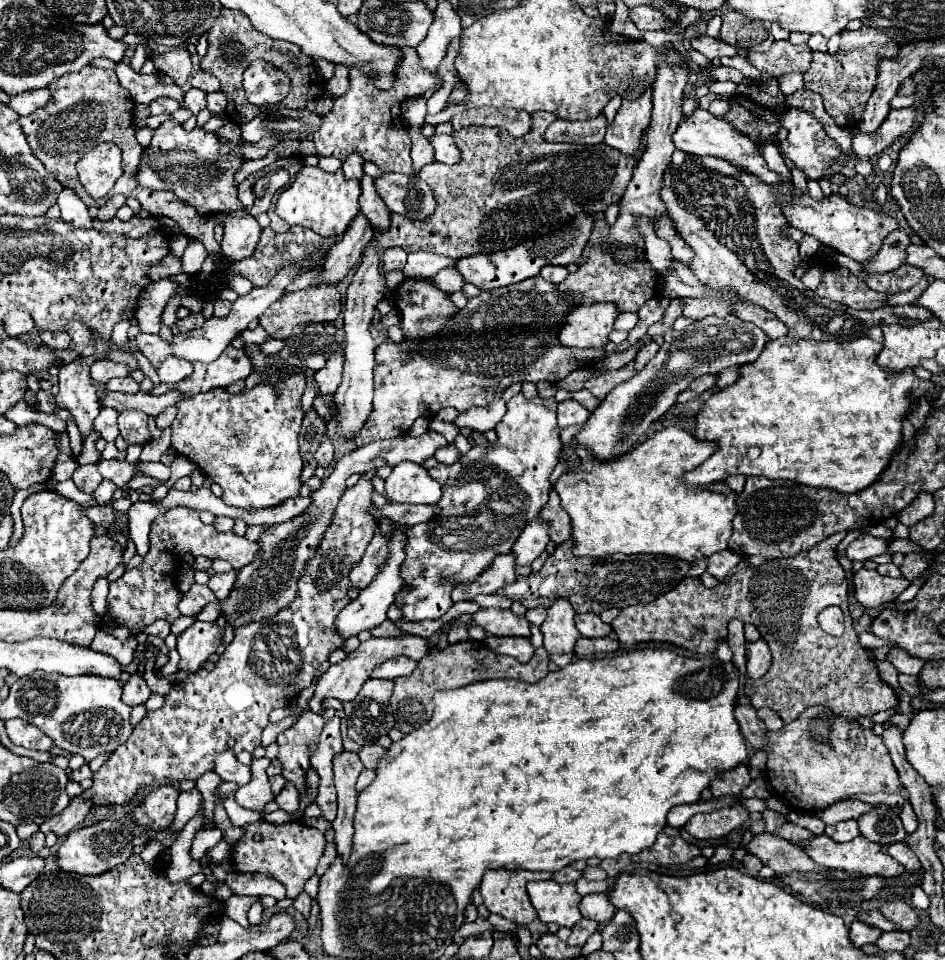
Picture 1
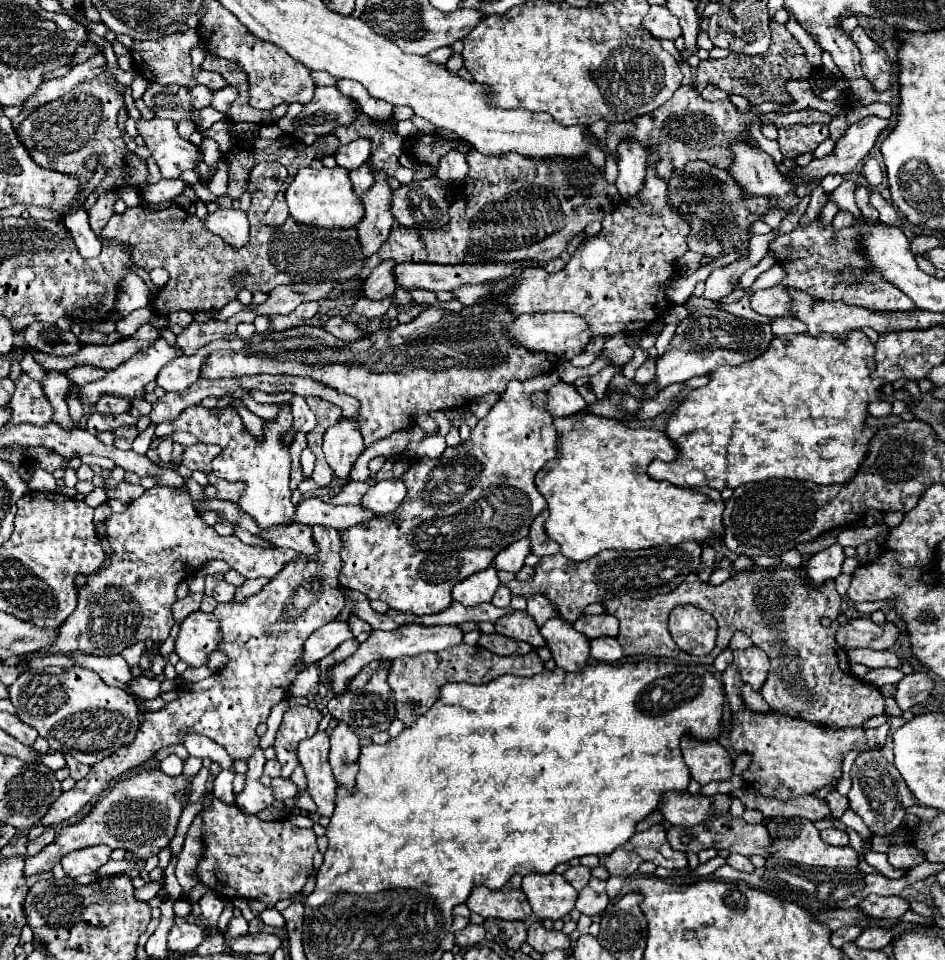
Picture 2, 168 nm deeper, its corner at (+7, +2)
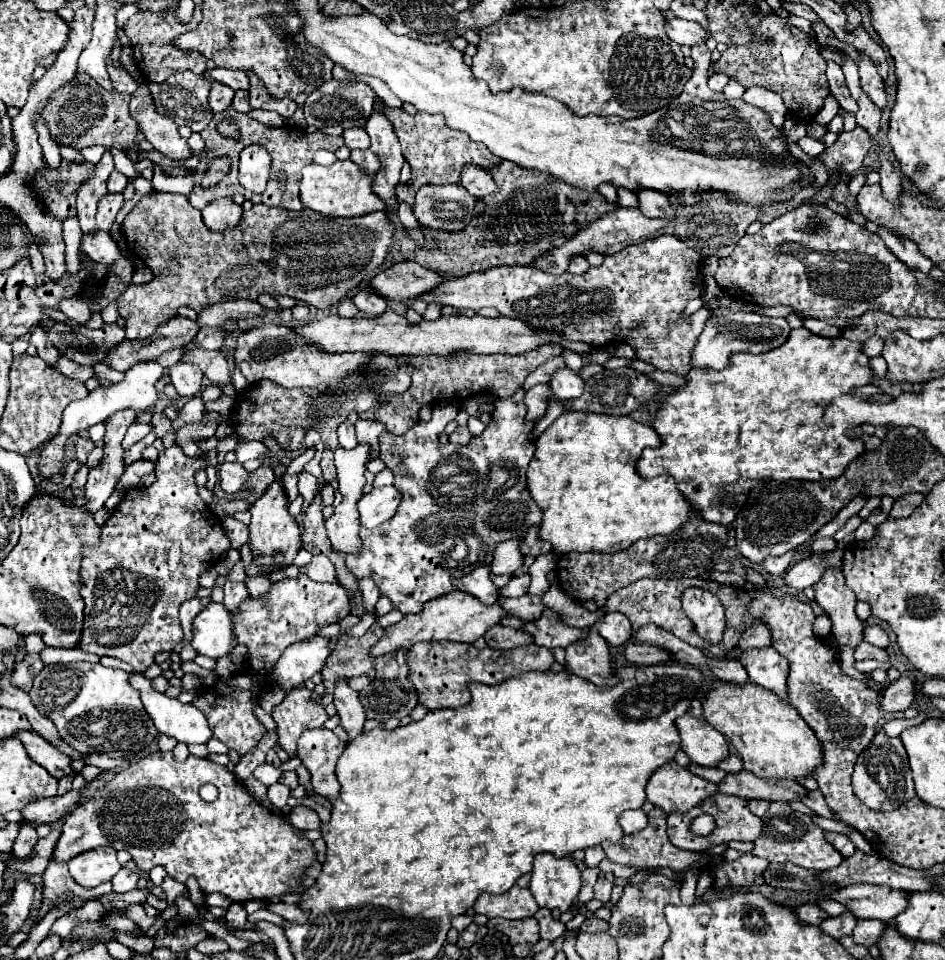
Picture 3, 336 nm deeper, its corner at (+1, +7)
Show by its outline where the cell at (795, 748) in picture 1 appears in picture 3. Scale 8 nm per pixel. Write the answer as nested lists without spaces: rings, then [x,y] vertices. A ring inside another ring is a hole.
[[[717,681],[703,705],[705,719],[723,733],[741,755],[745,771],[761,779],[801,779],[809,777],[823,759],[821,741],[805,719],[789,703],[757,685],[729,685]]]

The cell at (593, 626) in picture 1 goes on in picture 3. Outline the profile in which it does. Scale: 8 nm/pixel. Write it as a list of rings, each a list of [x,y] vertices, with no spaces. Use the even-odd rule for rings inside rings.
[[[605,613],[597,619],[593,629],[609,643],[609,645],[623,645],[631,639],[631,623],[623,613]]]

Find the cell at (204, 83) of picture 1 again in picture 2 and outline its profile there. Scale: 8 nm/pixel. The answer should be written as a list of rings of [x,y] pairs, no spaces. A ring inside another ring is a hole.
[[[201,70],[201,72],[197,74],[197,84],[203,84],[203,86],[207,86],[207,88],[211,88],[211,90],[221,90],[221,88],[227,86],[227,82],[223,82],[221,74],[217,74],[217,72],[207,72],[207,70]]]

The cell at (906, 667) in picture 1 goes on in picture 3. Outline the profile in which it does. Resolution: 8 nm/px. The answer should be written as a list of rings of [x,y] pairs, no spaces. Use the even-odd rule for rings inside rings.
[[[859,643],[857,645],[857,649],[855,649],[855,659],[857,661],[863,661],[863,659],[875,659],[875,661],[881,661],[881,663],[885,663],[885,661],[889,661],[889,653],[887,653],[887,649],[881,649],[881,647],[877,647],[877,645],[871,645],[871,643]]]

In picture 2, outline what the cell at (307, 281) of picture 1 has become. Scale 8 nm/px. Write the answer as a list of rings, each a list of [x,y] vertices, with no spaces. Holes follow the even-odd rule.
[[[249,309],[240,311],[239,313],[231,316],[227,322],[203,322],[203,324],[189,324],[179,336],[177,336],[177,346],[183,350],[185,356],[193,356],[197,354],[197,350],[213,340],[227,338],[231,334],[235,334],[237,324],[239,323],[253,323],[256,315]]]

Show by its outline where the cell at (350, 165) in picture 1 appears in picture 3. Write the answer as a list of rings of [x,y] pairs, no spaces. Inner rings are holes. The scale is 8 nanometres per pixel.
[[[351,127],[343,131],[345,147],[349,149],[369,149],[369,135],[361,127]]]

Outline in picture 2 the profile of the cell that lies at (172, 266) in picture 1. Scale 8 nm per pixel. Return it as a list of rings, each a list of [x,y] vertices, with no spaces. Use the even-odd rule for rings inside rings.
[[[261,162],[251,170],[247,186],[253,194],[253,202],[247,212],[251,238],[243,248],[231,248],[227,242],[217,240],[215,234],[205,230],[197,216],[187,214],[187,210],[175,206],[175,202],[167,210],[149,210],[139,204],[127,208],[123,214],[113,214],[101,236],[113,238],[125,246],[133,264],[145,270],[159,266],[169,272],[169,282],[157,292],[157,298],[153,298],[153,310],[161,316],[169,316],[177,310],[221,310],[227,302],[237,300],[237,294],[243,288],[271,292],[275,286],[295,282],[343,284],[355,280],[365,268],[365,256],[355,228],[319,228],[299,224],[293,218],[287,218],[279,226],[267,226],[263,222],[267,208],[285,180],[287,168],[279,162]]]

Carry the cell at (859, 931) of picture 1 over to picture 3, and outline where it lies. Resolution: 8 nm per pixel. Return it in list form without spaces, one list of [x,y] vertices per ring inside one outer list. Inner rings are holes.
[[[847,911],[847,913],[843,913],[843,915],[829,917],[829,921],[821,923],[821,929],[823,929],[827,935],[831,935],[831,937],[841,939],[841,937],[845,937],[845,935],[851,935],[853,929],[855,929],[855,925],[857,925],[857,919],[853,917],[853,913]]]

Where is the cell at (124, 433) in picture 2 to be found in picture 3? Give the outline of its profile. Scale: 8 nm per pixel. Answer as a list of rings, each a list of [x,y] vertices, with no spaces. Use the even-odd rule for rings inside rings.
[[[133,423],[133,425],[127,429],[127,433],[125,433],[123,449],[129,449],[133,443],[137,443],[139,439],[143,439],[149,431],[151,431],[151,425],[145,425],[145,423]]]

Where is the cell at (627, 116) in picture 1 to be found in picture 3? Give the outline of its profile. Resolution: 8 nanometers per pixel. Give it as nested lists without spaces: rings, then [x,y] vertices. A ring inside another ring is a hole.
[[[641,189],[641,193],[637,193],[637,199],[639,199],[639,209],[645,217],[673,215],[673,209],[669,207],[665,193],[657,193],[655,189]]]

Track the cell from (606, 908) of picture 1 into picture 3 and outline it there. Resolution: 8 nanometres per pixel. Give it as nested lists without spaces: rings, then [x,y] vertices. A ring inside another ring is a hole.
[[[599,879],[597,885],[595,885],[595,899],[599,899],[603,905],[607,905],[609,899],[611,899],[611,889],[613,889],[613,883],[611,881]]]

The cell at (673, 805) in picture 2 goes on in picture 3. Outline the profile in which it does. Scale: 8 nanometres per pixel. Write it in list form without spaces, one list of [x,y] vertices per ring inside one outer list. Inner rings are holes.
[[[669,763],[657,769],[647,783],[647,801],[665,813],[687,813],[701,801],[717,795],[717,785],[693,775],[691,771]]]

